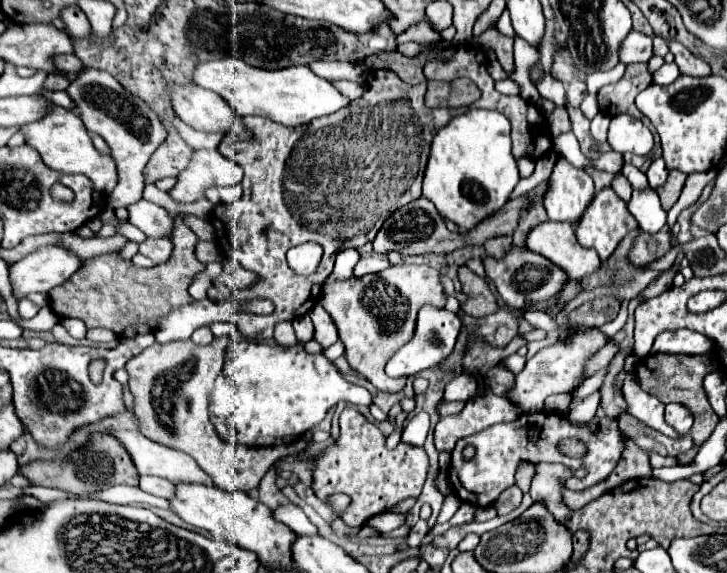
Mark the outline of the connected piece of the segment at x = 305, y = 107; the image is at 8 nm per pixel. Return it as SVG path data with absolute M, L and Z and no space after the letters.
M234 56L222 60L200 62L192 74L194 82L206 90L222 96L234 112L270 118L288 128L296 128L300 124L308 124L318 116L328 116L338 112L348 104L328 80L316 76L308 66L288 66L282 70L258 70L244 60Z

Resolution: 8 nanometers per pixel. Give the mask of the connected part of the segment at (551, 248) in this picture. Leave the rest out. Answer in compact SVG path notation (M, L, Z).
M546 220L528 232L526 246L558 264L570 280L582 280L600 266L598 254L578 244L572 224L554 224Z

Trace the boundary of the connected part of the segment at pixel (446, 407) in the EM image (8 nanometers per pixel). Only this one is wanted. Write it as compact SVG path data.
M442 398L442 400L438 402L436 410L438 410L440 416L450 416L450 414L458 414L458 412L462 412L464 404L466 404L466 402L446 402L446 400Z

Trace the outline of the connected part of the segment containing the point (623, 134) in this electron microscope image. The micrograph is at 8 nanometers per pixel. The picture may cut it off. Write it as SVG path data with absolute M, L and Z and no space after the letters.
M618 114L610 122L610 132L608 132L608 144L612 146L614 152L626 154L650 154L654 148L654 138L652 132L636 118L628 114Z

